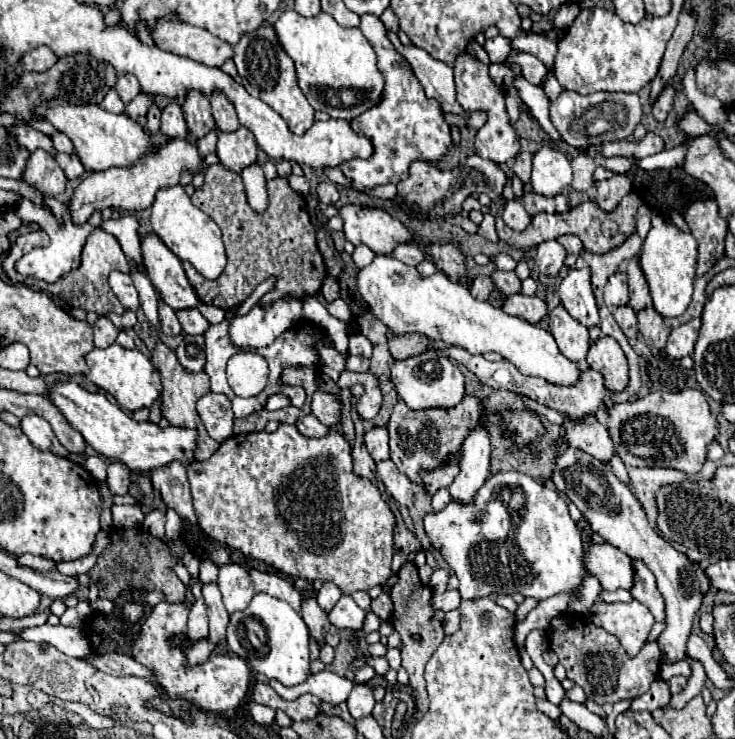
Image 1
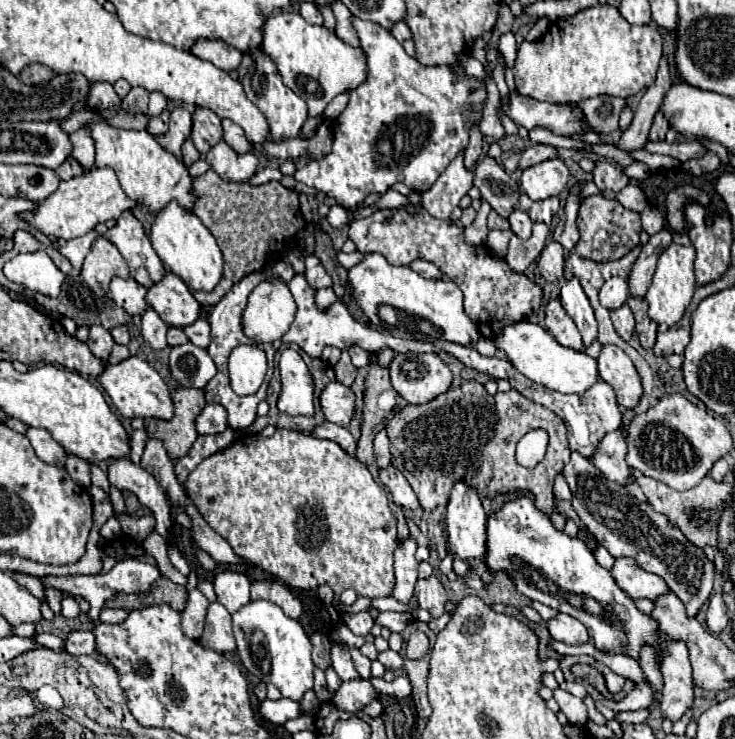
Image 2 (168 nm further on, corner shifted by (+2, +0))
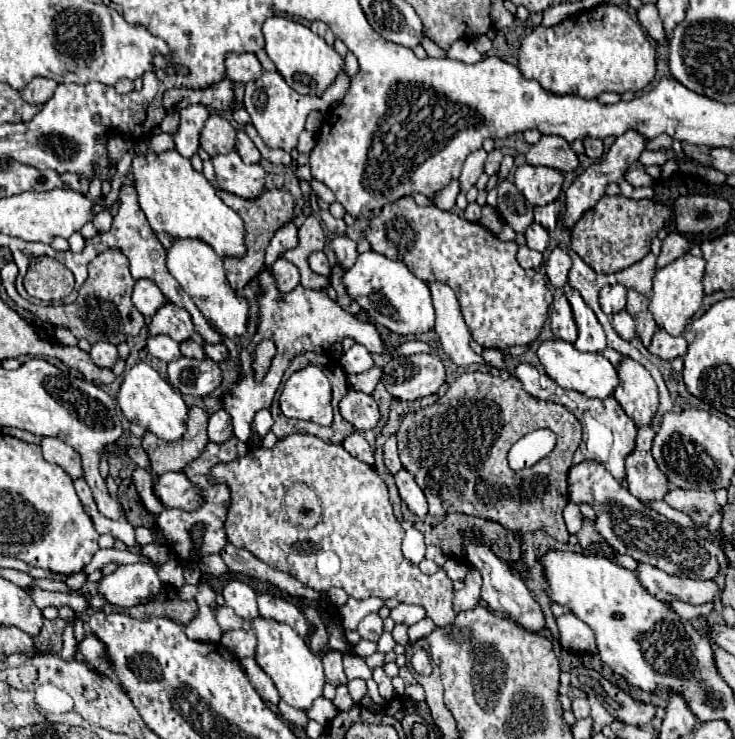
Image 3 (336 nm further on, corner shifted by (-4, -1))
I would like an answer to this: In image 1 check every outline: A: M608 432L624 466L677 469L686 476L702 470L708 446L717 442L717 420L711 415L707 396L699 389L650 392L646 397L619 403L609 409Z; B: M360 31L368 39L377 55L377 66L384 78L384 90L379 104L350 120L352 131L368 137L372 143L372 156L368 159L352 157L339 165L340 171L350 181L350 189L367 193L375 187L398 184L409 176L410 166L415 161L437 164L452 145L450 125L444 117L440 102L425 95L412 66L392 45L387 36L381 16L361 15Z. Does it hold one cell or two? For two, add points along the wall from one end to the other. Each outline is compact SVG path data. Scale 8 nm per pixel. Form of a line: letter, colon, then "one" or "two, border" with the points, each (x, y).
A: one
B: one

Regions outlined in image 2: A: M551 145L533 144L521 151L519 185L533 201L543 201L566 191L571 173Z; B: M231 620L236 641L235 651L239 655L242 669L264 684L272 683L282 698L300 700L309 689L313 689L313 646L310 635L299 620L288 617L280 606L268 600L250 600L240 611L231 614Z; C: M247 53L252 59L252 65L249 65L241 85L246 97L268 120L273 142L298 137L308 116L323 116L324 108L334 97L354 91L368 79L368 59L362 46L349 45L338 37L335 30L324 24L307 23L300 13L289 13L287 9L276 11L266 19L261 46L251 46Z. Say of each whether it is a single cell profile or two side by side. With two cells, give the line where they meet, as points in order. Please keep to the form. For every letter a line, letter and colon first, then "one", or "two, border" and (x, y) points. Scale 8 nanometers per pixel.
A: two, border (557, 158), (547, 158), (523, 170)
B: one
C: two, border (261, 46), (277, 66), (281, 80), (305, 102), (308, 115)

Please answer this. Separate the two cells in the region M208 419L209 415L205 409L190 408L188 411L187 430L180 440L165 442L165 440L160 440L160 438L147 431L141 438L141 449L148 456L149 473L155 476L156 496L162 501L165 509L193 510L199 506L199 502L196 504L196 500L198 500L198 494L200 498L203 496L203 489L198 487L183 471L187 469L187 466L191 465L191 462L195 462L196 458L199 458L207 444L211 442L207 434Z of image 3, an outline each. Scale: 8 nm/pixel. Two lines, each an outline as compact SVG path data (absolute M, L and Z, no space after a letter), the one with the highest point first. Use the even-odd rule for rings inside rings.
M190 408L186 433L175 442L165 442L146 431L141 438L141 449L148 456L149 473L163 477L168 472L182 472L195 462L211 442L207 434L208 419L205 409Z
M168 472L163 477L155 477L156 496L162 501L165 509L197 509L198 494L203 496L203 489L188 478L184 472Z

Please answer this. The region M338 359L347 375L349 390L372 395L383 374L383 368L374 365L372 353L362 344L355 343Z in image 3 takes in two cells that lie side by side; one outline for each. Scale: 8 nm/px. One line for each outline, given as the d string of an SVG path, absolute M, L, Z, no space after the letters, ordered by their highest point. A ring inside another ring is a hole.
M357 343L353 344L350 350L343 351L338 359L346 375L361 374L375 366L372 353L365 346Z
M375 365L367 372L347 375L349 390L372 395L375 390L374 388L376 388L376 385L381 380L382 374L383 368L378 368L378 366Z

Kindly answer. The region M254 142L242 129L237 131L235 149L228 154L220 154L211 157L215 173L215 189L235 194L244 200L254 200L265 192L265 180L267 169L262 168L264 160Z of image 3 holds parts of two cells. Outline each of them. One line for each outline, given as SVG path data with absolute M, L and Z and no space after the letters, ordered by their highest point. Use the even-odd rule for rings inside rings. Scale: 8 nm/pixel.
M242 129L237 131L235 150L242 157L245 164L259 164L264 162L258 148Z
M236 150L211 157L215 173L215 189L254 200L265 192L267 169L264 164L245 164Z

